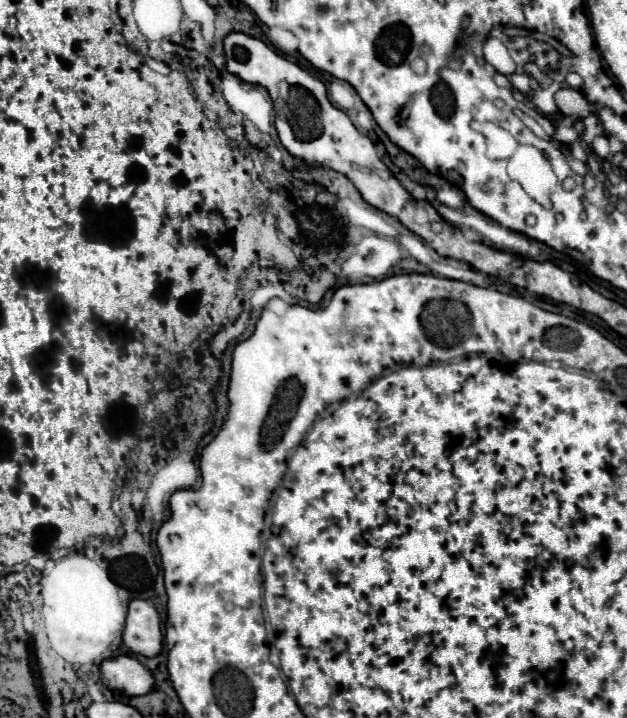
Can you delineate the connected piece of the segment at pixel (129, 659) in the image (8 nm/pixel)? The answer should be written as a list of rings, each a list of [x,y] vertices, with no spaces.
[[[114,656],[100,662],[102,682],[120,694],[142,696],[154,686],[152,672],[142,666],[134,656]]]

